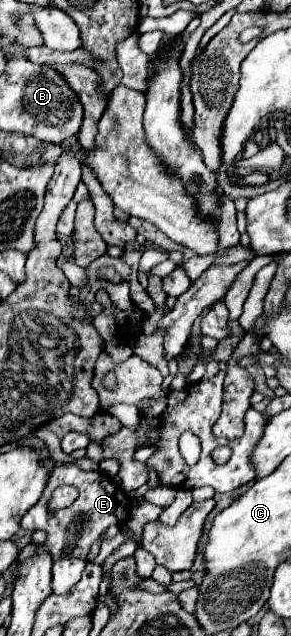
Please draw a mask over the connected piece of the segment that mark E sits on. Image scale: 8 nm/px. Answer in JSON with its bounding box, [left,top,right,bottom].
[20,463,130,561]

